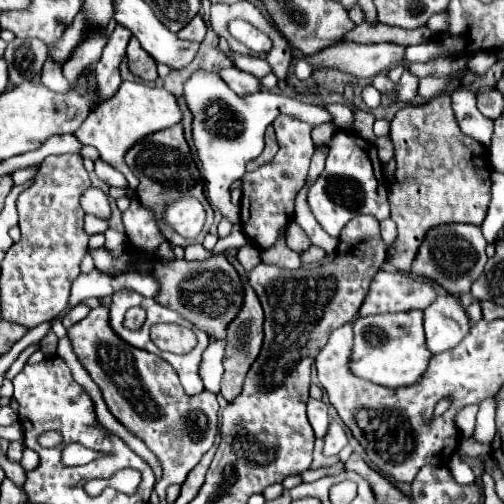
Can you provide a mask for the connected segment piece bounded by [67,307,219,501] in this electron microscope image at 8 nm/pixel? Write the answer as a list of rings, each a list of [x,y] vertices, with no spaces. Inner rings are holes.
[[[97,307],[89,315],[69,329],[73,351],[91,379],[99,385],[101,395],[113,413],[113,417],[135,437],[139,437],[161,461],[163,477],[157,481],[155,491],[159,499],[165,499],[165,489],[171,483],[183,483],[187,473],[199,463],[205,451],[217,437],[217,397],[209,391],[199,397],[189,397],[175,373],[175,369],[161,357],[135,349],[123,343],[109,327],[109,309]],[[189,419],[193,429],[189,429]]]

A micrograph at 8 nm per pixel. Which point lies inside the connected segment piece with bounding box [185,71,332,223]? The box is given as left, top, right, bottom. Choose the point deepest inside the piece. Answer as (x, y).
(228, 131)

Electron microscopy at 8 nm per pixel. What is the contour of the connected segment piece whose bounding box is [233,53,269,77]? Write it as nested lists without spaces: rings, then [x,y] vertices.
[[[233,53],[233,57],[235,57],[235,63],[237,63],[237,67],[241,71],[247,71],[247,73],[251,73],[255,77],[265,77],[269,73],[269,67],[267,67],[267,63],[263,59],[257,59],[257,57],[241,57],[237,53]]]

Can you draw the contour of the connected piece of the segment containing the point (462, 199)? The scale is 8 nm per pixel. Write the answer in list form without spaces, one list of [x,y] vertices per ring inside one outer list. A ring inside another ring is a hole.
[[[451,87],[423,105],[405,105],[391,121],[399,183],[391,185],[389,203],[399,235],[389,263],[397,271],[411,271],[417,247],[429,227],[437,223],[481,225],[489,207],[493,185],[489,149],[459,129],[447,91]]]

